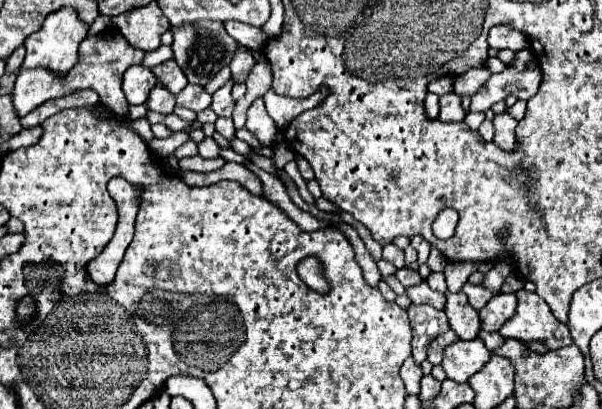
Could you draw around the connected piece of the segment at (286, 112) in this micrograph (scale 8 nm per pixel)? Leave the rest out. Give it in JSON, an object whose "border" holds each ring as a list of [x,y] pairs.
{"border":[[[323,85],[323,87],[319,87],[313,95],[306,99],[283,97],[283,95],[277,95],[275,91],[267,91],[265,97],[263,97],[263,101],[265,101],[267,113],[271,115],[271,119],[275,121],[275,125],[279,129],[285,129],[299,113],[313,109],[319,103],[323,103],[327,95],[329,95],[329,89]]]}

